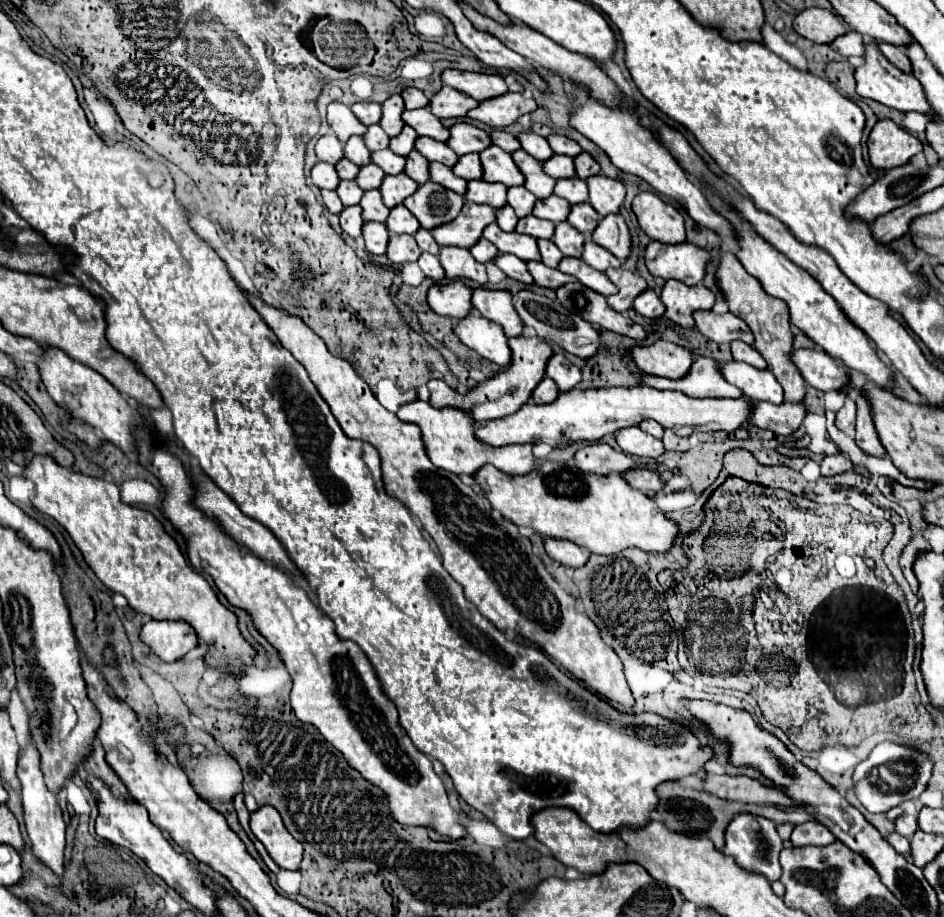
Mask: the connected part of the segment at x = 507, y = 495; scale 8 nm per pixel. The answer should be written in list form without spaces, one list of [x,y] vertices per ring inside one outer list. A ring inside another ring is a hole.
[[[549,461],[549,475],[543,473],[541,467],[535,467],[527,475],[513,477],[499,473],[493,465],[483,465],[473,481],[483,489],[491,507],[503,513],[507,521],[531,527],[541,537],[569,539],[591,553],[613,555],[627,547],[665,553],[677,535],[675,523],[665,519],[647,495],[631,489],[619,473],[599,477],[595,473],[579,473],[575,467]]]

